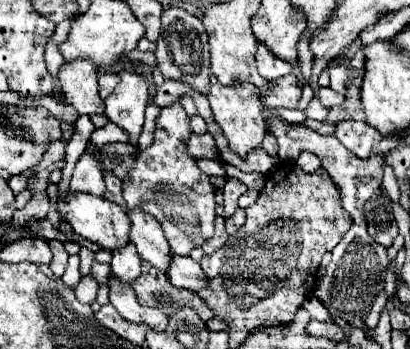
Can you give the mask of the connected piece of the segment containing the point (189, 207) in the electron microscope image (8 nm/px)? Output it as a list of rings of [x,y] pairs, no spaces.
[[[180,104],[164,106],[158,120],[154,142],[150,148],[138,152],[136,168],[124,178],[124,200],[128,210],[144,210],[152,214],[164,228],[172,252],[188,256],[194,248],[200,248],[214,236],[216,202],[208,176],[196,166],[196,160],[186,154],[190,124],[188,114]]]

